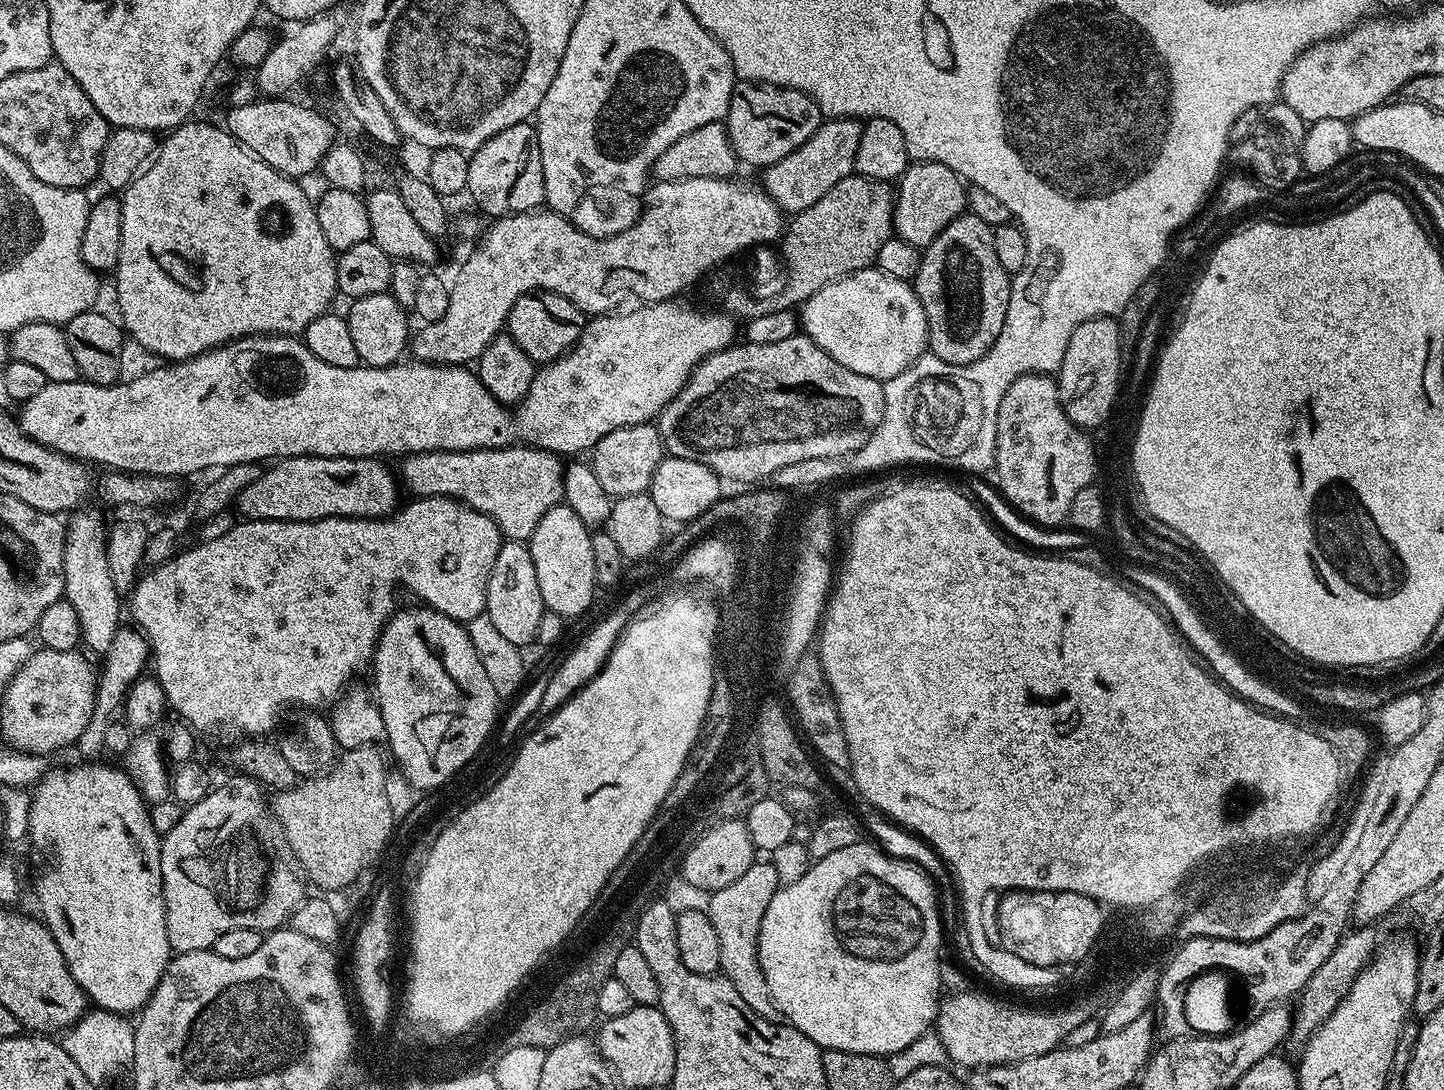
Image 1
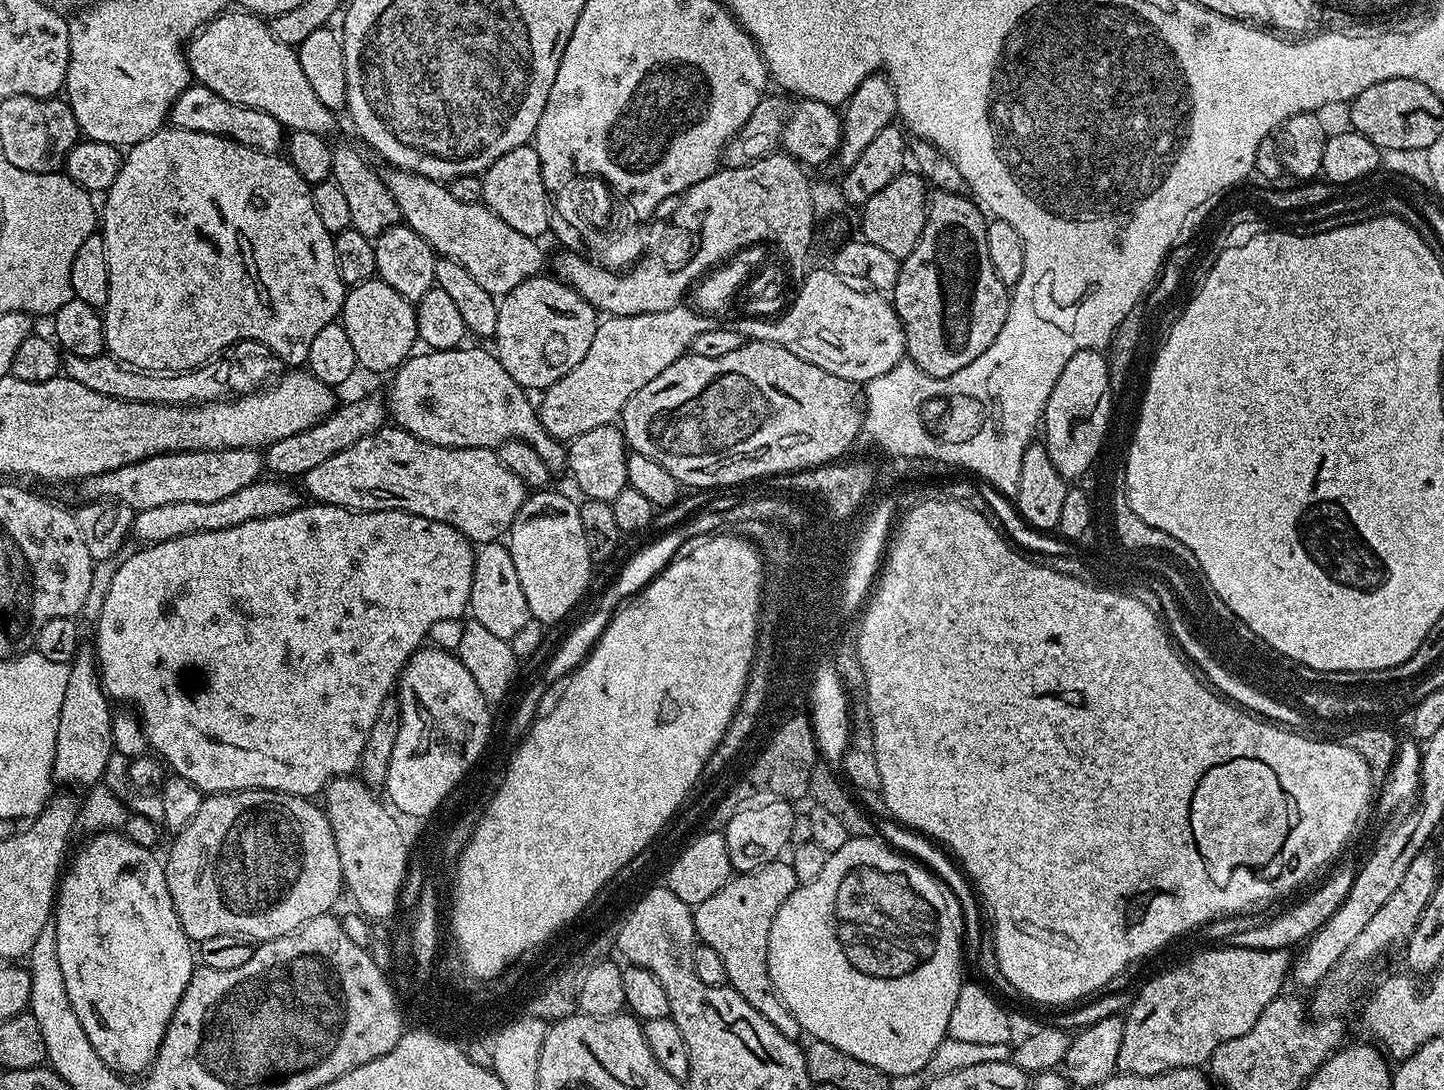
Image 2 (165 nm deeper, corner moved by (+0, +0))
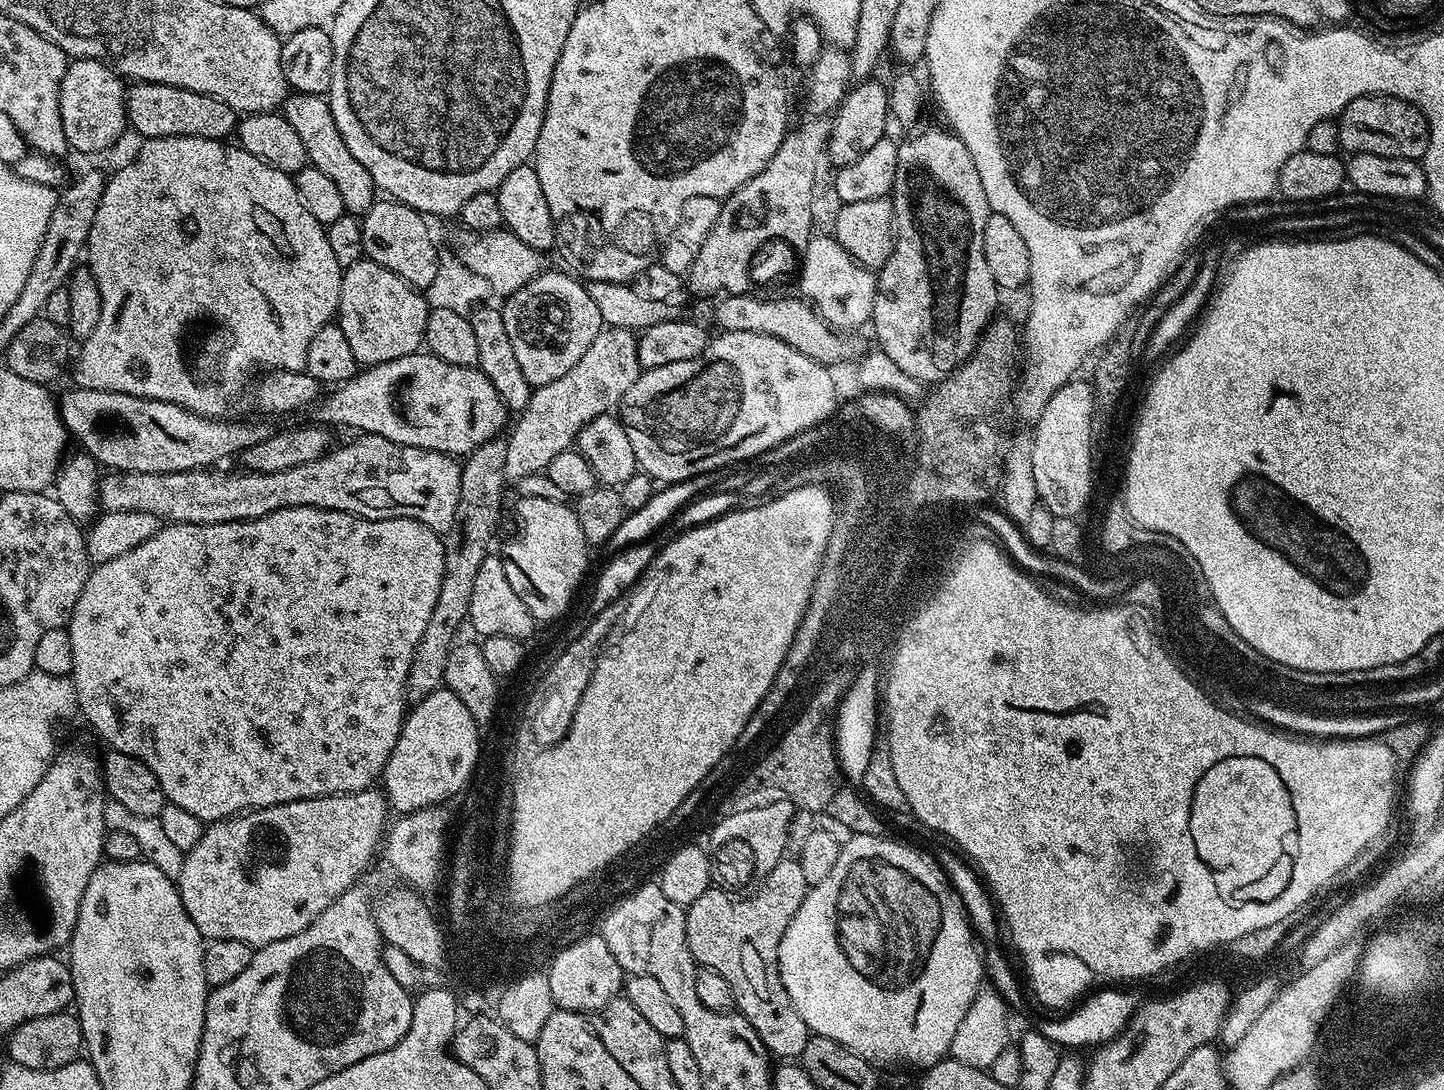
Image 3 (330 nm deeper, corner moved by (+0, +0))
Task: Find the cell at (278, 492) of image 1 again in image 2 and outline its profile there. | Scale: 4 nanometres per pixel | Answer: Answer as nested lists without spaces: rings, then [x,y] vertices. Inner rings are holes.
[[[261,478],[218,502],[174,502],[167,506],[154,506],[154,510],[142,510],[133,515],[131,535],[144,540],[140,542],[145,545],[161,544],[170,538],[182,538],[186,534],[230,530],[230,526],[242,526],[242,522],[247,520],[293,512],[301,507],[301,493],[296,493],[288,484],[291,483],[280,478]]]

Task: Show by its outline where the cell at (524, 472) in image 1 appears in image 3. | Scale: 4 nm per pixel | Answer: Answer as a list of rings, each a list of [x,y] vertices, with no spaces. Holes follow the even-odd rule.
[[[360,434],[349,444],[344,444],[341,448],[333,447],[325,452],[322,458],[314,462],[302,462],[302,466],[290,466],[290,470],[278,470],[274,474],[262,474],[261,472],[216,472],[220,470],[197,470],[194,472],[163,472],[163,474],[146,474],[145,472],[117,472],[109,471],[101,479],[100,494],[98,504],[105,512],[117,512],[118,510],[146,510],[146,514],[159,516],[161,521],[174,524],[221,524],[222,522],[238,522],[239,520],[257,520],[274,510],[283,508],[325,508],[331,512],[353,512],[356,516],[370,518],[371,520],[389,520],[390,518],[410,518],[430,526],[430,530],[441,534],[450,530],[450,522],[454,522],[454,510],[458,510],[458,490],[460,489],[460,470],[461,465],[453,457],[447,456],[445,452],[435,452],[425,448],[415,448],[414,446],[402,446],[398,442],[390,442],[390,438],[381,436],[369,436]]]

